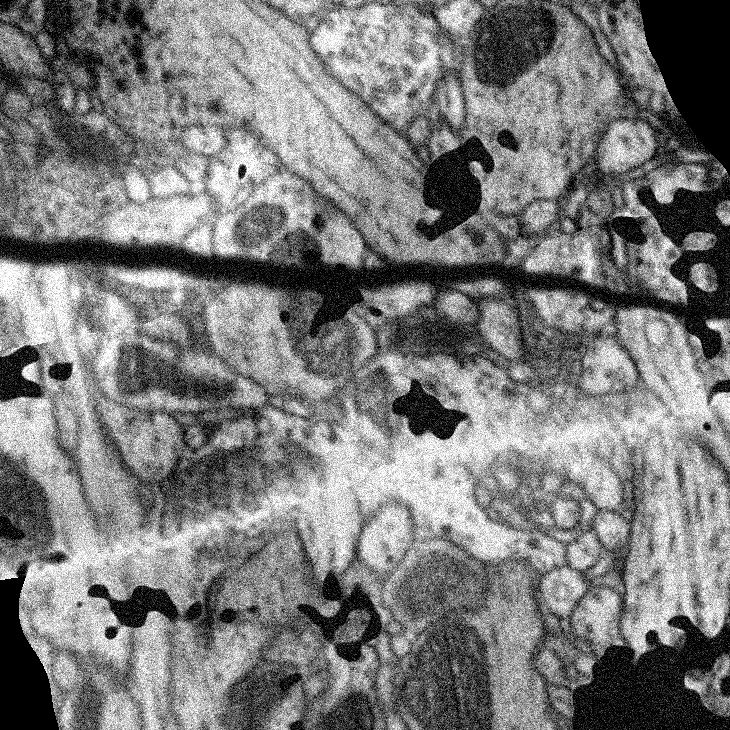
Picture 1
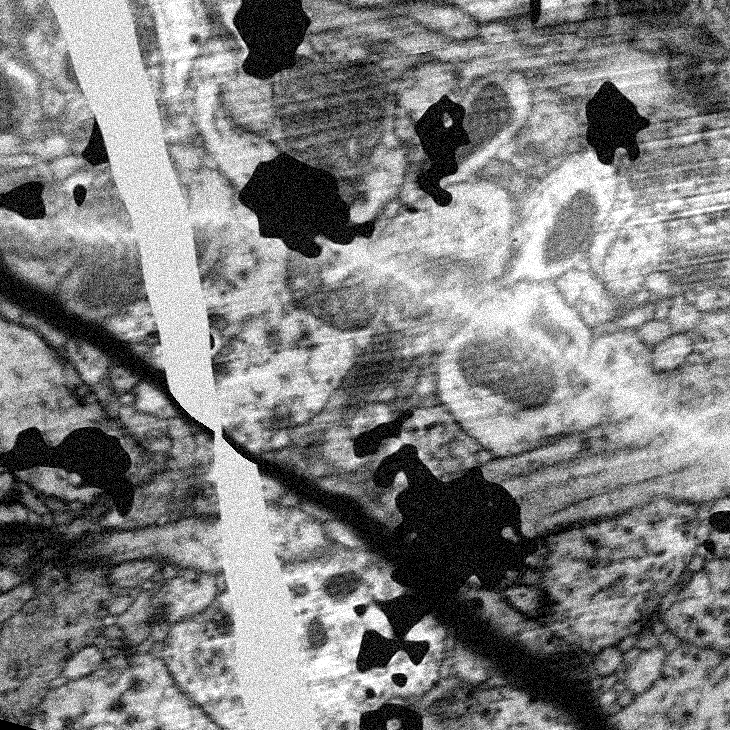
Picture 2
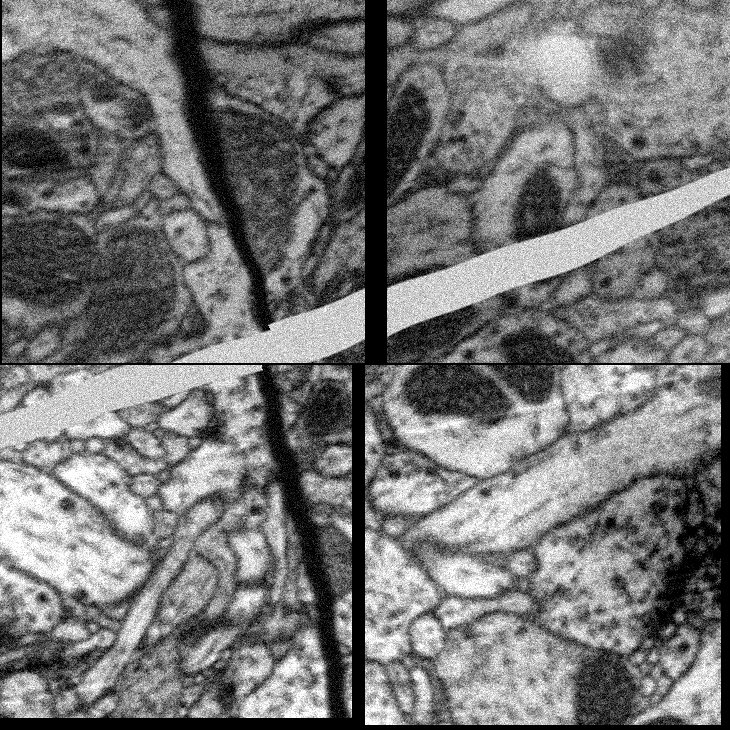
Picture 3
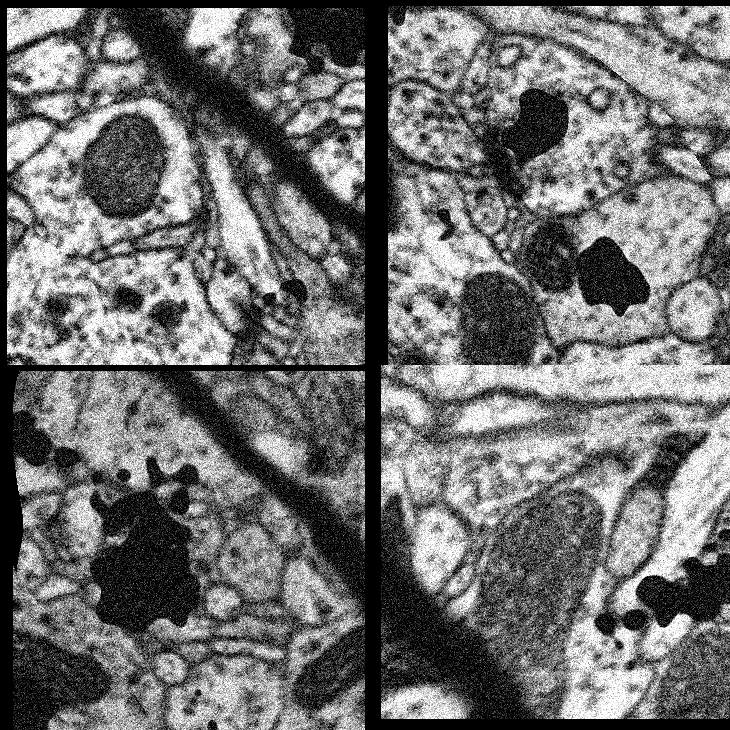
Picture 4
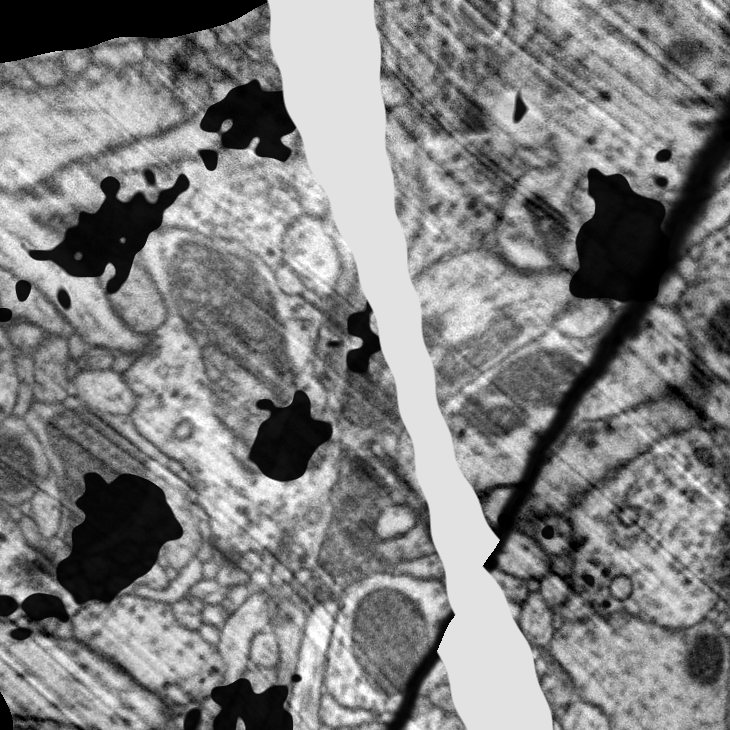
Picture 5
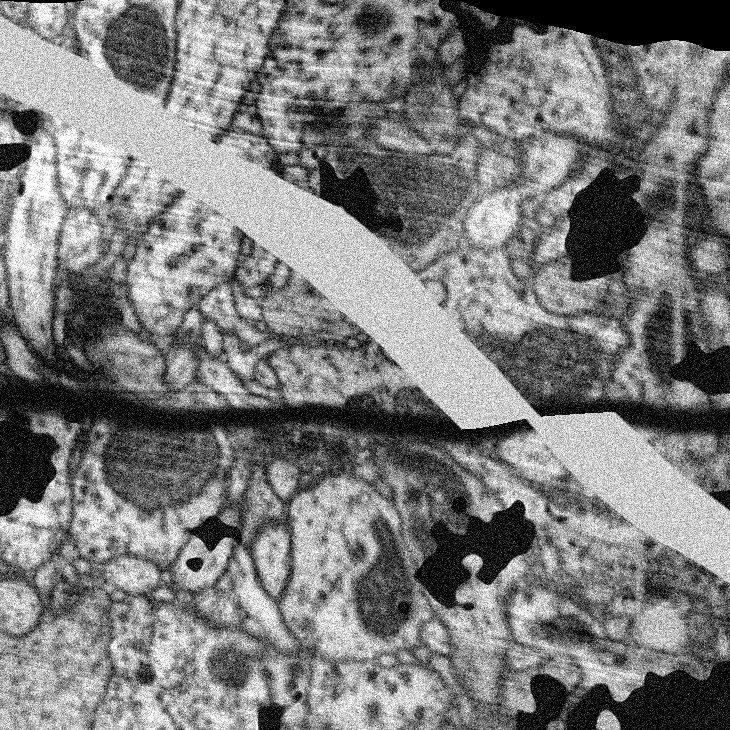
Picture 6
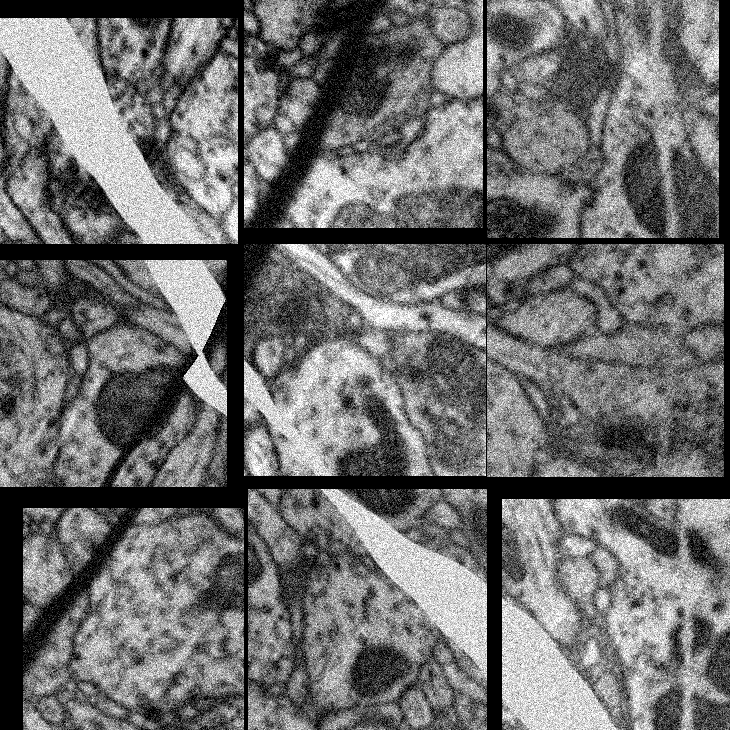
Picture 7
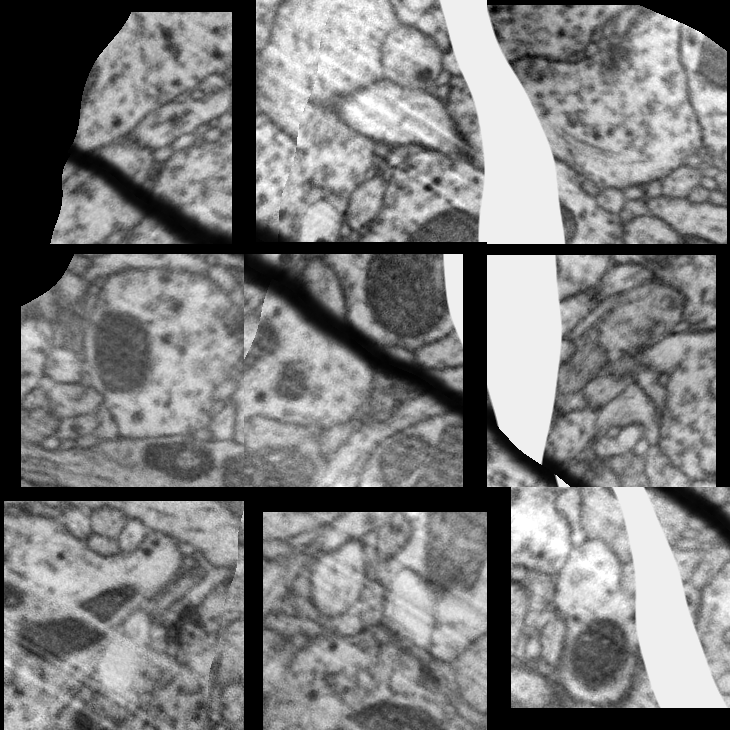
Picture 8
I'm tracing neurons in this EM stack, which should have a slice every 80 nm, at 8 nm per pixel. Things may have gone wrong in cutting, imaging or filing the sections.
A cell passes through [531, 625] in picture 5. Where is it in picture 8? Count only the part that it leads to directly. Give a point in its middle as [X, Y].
[364, 203]

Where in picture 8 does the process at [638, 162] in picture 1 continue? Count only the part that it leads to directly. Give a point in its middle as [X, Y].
[412, 59]

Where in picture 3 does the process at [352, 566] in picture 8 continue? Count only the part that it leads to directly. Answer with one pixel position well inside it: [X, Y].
[338, 130]

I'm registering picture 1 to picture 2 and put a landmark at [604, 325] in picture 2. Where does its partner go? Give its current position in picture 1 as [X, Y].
[207, 213]

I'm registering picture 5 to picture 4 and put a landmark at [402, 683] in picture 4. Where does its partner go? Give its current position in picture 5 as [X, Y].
[521, 431]

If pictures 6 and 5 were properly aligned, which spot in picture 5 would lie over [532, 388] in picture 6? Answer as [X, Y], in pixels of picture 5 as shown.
[251, 322]

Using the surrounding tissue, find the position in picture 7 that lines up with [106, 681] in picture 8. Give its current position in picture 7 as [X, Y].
[729, 504]

